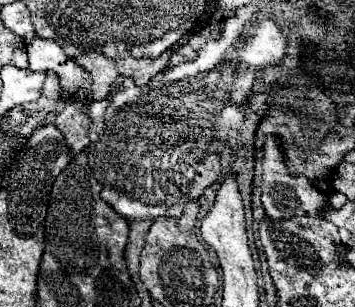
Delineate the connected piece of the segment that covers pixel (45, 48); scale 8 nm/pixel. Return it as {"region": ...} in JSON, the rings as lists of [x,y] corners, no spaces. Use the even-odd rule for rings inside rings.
{"region":[[[34,37],[28,43],[28,61],[32,71],[54,71],[60,79],[60,97],[64,101],[72,101],[78,91],[90,91],[92,77],[80,67],[74,59],[70,59],[62,47],[52,39]]]}

